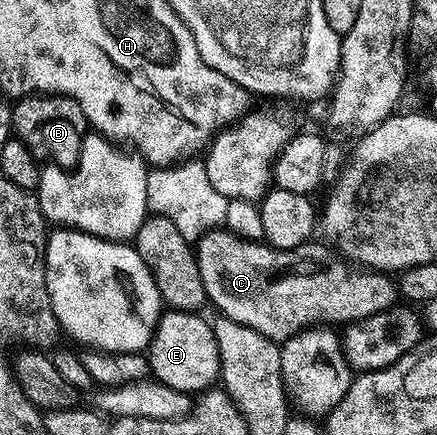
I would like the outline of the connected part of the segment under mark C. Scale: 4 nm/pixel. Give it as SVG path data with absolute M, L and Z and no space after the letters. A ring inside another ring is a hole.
M216 228L201 235L193 249L197 268L201 268L201 284L205 284L208 303L212 307L215 305L222 317L282 344L295 334L320 324L354 324L396 305L397 286L390 273L353 268L346 257L340 256L330 245L327 246L312 240L292 250L278 250L275 246L267 245L266 241L250 242L248 238L237 236L231 230Z

